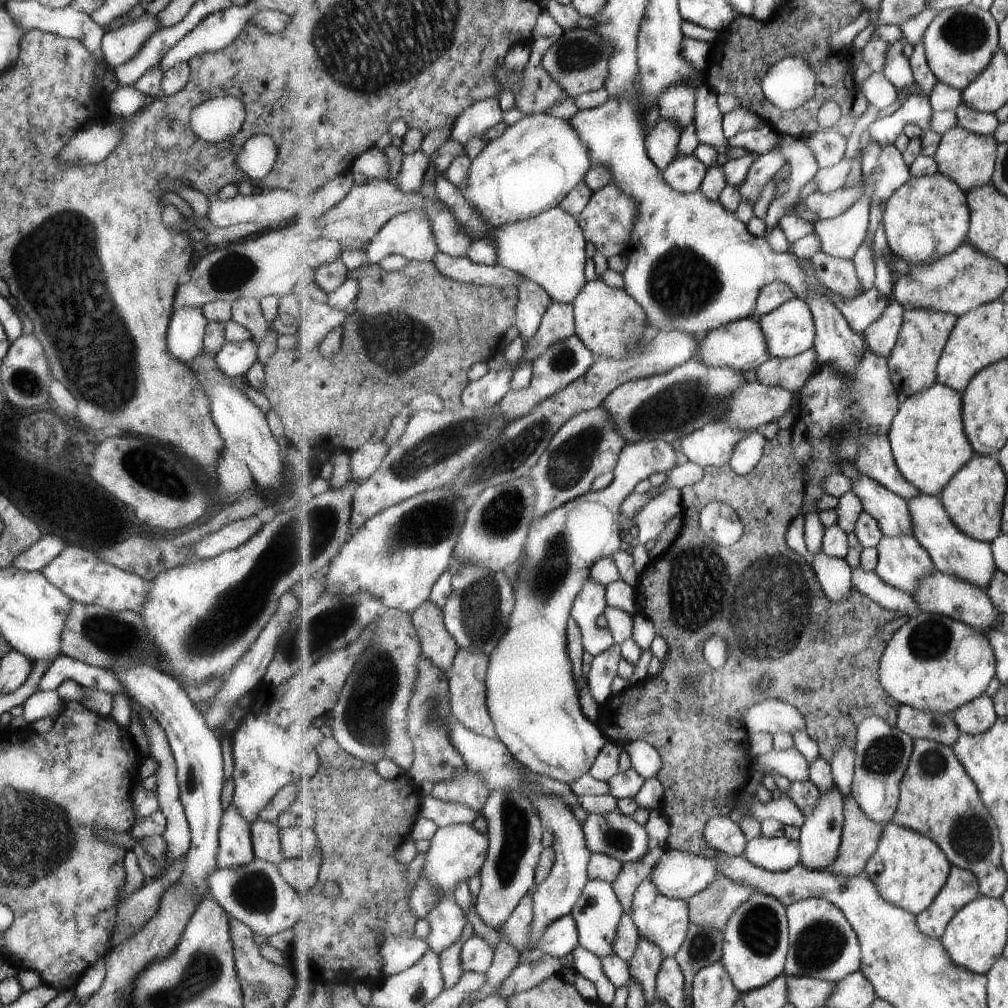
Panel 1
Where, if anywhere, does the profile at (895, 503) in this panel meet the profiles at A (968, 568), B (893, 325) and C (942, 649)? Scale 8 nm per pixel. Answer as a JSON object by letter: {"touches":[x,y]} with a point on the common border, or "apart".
{"A":{"touches":[910,517]},"B":"apart","C":"apart"}

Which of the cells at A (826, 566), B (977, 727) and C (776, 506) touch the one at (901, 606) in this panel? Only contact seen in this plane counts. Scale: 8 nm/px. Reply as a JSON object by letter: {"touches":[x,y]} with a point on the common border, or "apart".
{"A":{"touches":[852,580]},"B":"apart","C":{"touches":[876,602]}}

